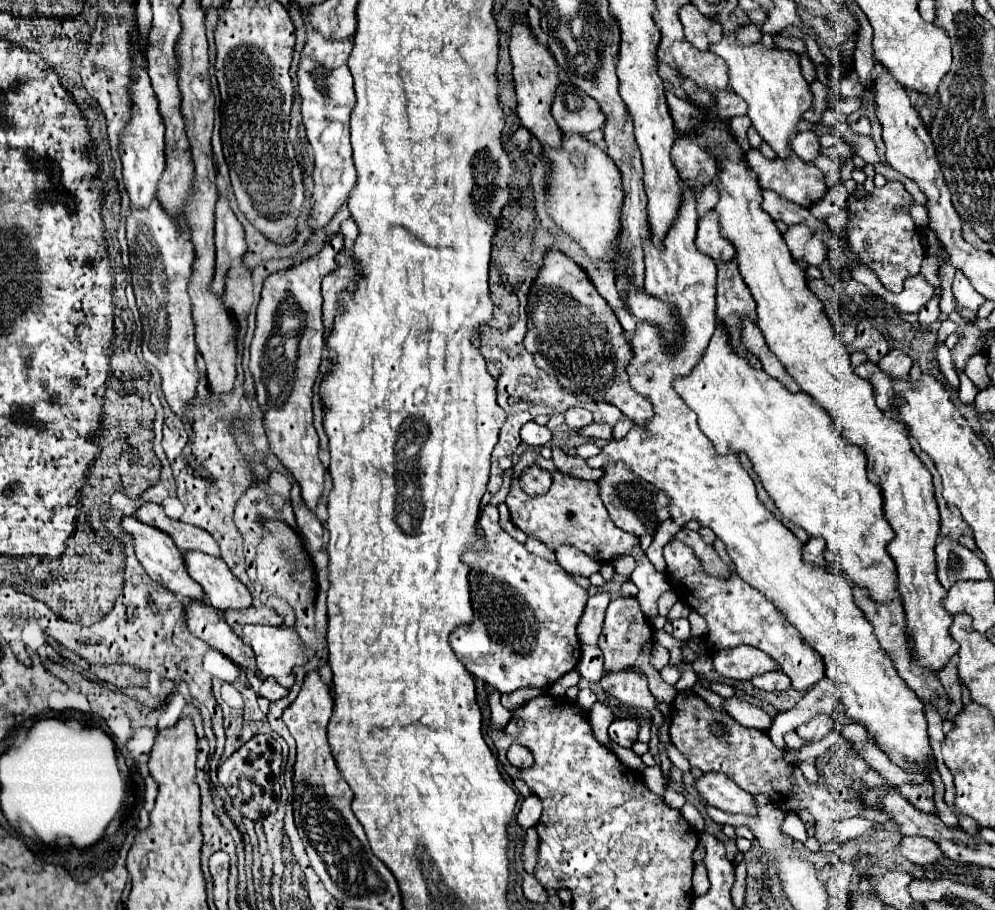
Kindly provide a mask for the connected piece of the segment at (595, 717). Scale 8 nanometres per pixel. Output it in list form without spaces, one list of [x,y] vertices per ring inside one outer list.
[[[596,700],[588,712],[588,720],[592,724],[592,730],[594,730],[594,736],[598,738],[598,742],[608,746],[608,724],[614,720],[612,710],[604,702]]]

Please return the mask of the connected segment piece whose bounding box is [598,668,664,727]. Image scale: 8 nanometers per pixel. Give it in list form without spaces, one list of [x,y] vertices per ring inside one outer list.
[[[626,668],[626,670],[614,670],[604,672],[604,676],[598,682],[610,696],[618,698],[622,704],[634,706],[634,708],[646,708],[652,712],[652,718],[656,719],[656,725],[662,726],[664,718],[661,712],[654,708],[654,696],[648,690],[646,676],[638,668]]]

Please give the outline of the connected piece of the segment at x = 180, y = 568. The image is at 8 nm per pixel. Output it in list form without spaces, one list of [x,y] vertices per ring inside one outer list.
[[[122,518],[122,526],[128,534],[132,534],[134,538],[134,548],[136,548],[136,556],[140,560],[140,564],[144,566],[146,574],[162,584],[166,590],[170,590],[172,594],[178,594],[182,596],[184,600],[204,600],[204,592],[202,592],[202,586],[190,578],[188,570],[186,570],[186,564],[184,564],[184,556],[182,552],[176,548],[174,540],[170,540],[170,536],[166,536],[164,532],[158,532],[158,528],[150,528],[146,524],[142,524],[140,520],[134,520],[134,518]]]

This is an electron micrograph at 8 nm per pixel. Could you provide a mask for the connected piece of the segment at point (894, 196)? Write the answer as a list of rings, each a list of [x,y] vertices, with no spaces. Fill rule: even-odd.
[[[886,182],[868,198],[852,200],[848,208],[850,216],[846,224],[846,238],[852,250],[862,258],[862,264],[866,264],[890,292],[902,292],[902,282],[920,272],[924,258],[924,246],[910,216],[910,206],[912,196],[904,190],[904,186],[900,182]]]

